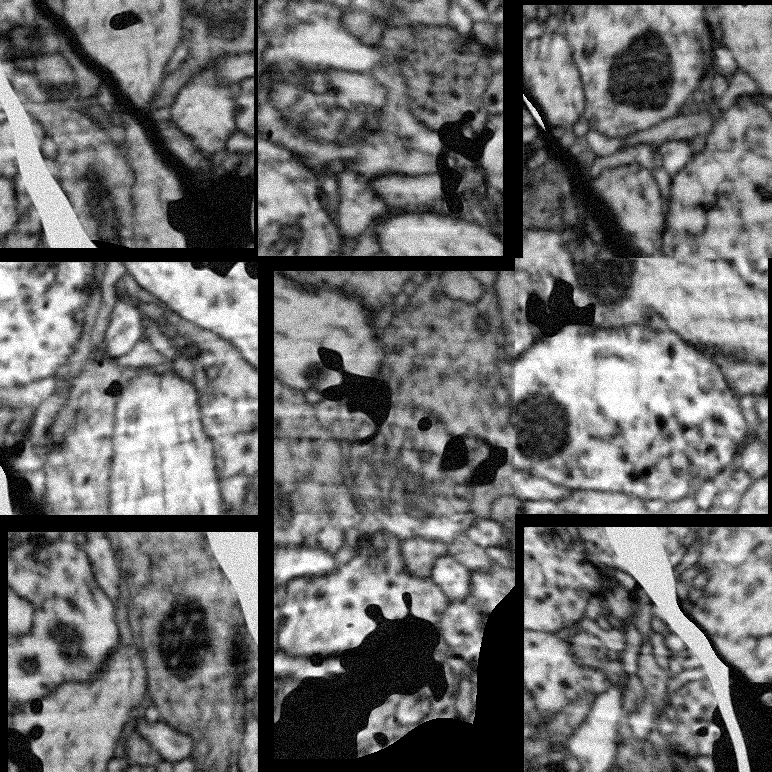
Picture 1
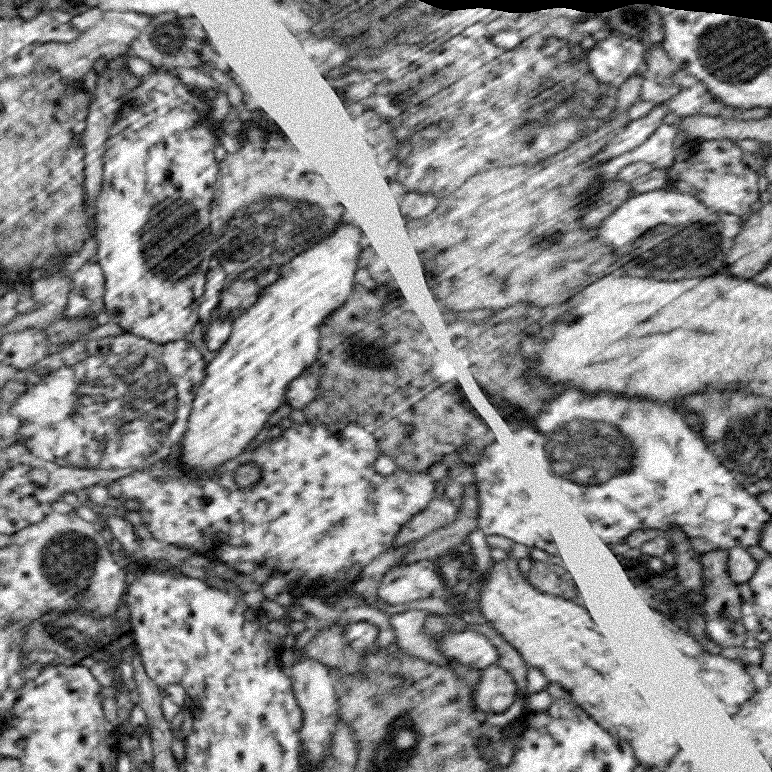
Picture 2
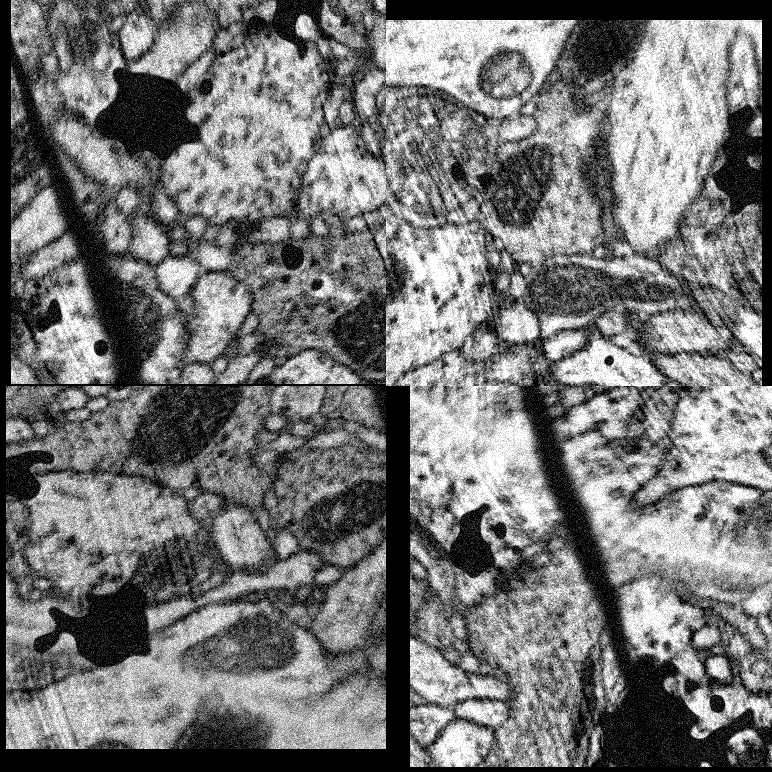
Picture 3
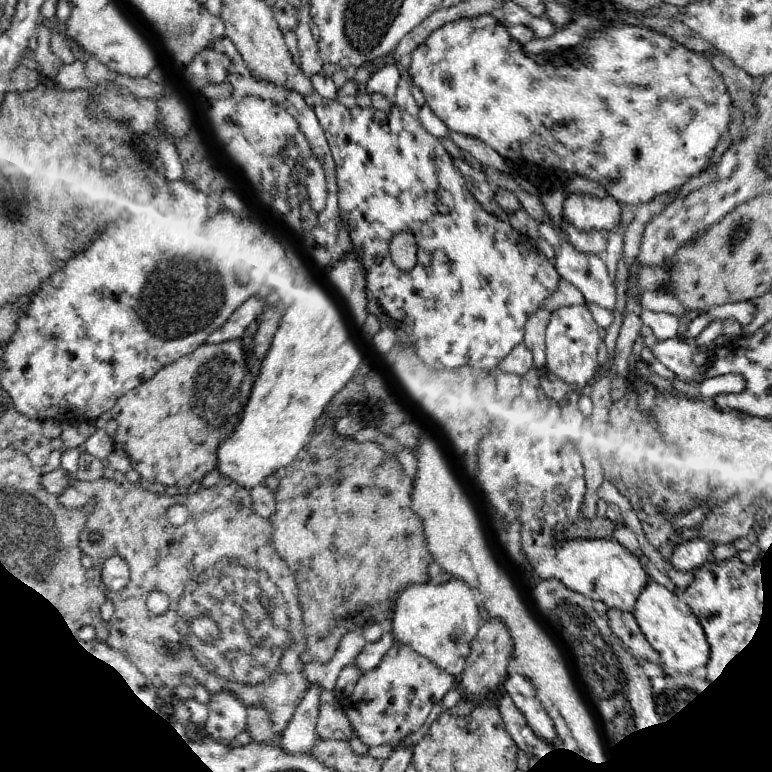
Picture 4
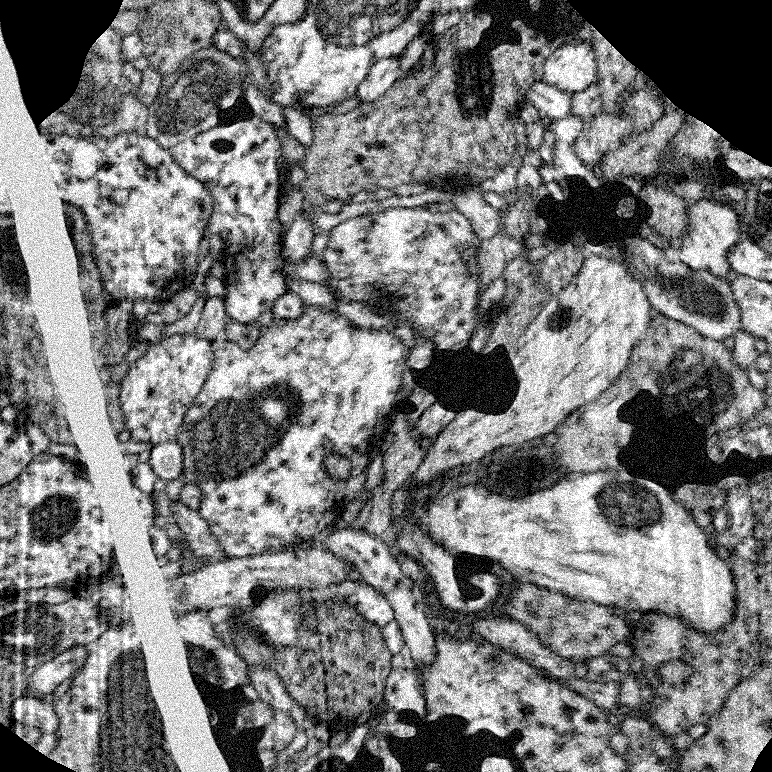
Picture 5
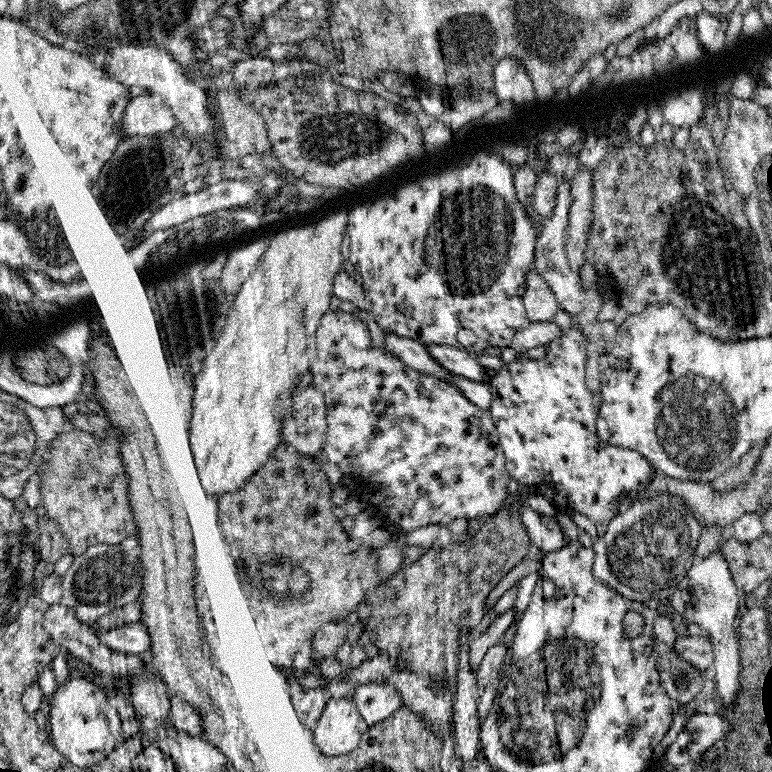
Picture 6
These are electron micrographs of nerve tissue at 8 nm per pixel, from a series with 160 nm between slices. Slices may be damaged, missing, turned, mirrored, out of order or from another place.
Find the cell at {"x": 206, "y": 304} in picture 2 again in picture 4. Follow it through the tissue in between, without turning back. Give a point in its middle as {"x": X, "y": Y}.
{"x": 234, "y": 328}

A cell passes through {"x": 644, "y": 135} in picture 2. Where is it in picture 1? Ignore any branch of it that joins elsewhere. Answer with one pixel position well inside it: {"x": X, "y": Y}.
{"x": 451, "y": 576}

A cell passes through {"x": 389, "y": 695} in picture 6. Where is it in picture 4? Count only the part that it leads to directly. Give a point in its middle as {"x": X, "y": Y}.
{"x": 529, "y": 466}

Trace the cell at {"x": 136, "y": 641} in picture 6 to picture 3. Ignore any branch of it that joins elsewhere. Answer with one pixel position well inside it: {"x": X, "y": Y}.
{"x": 556, "y": 348}

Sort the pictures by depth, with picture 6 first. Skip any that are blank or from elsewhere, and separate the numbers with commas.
6, 3, 5, 1, 4, 2

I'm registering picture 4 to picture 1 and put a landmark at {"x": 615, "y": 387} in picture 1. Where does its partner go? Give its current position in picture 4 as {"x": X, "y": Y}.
{"x": 92, "y": 309}

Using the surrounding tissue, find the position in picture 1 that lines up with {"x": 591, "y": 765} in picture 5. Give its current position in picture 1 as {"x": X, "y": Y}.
{"x": 709, "y": 446}

